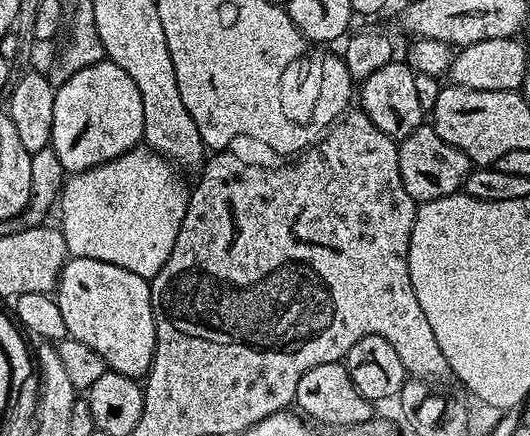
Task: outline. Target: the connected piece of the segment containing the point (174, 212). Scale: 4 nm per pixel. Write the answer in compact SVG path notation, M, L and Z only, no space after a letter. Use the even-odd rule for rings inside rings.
M139 145L134 150L116 157L112 161L102 163L87 171L71 174L66 184L66 172L56 157L54 148L45 147L33 152L31 188L29 205L20 219L25 227L43 226L47 215L53 207L62 189L62 223L60 230L66 242L67 252L75 259L91 259L92 261L108 261L108 265L120 265L120 269L128 269L128 273L136 273L136 277L147 281L153 279L160 269L164 269L164 261L172 253L172 245L176 245L176 233L180 233L180 225L184 221L186 203L190 200L188 183L177 175L175 164L164 155L153 149Z

